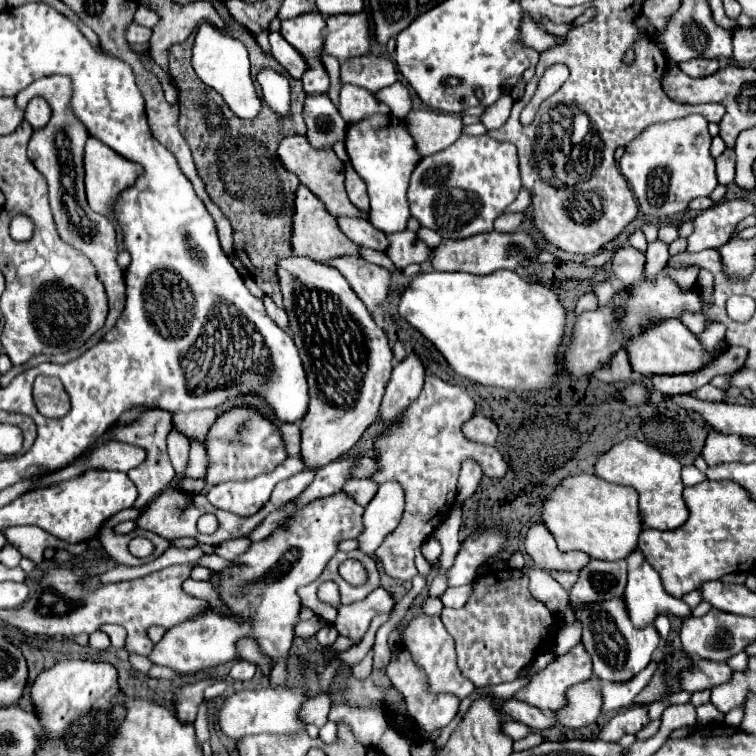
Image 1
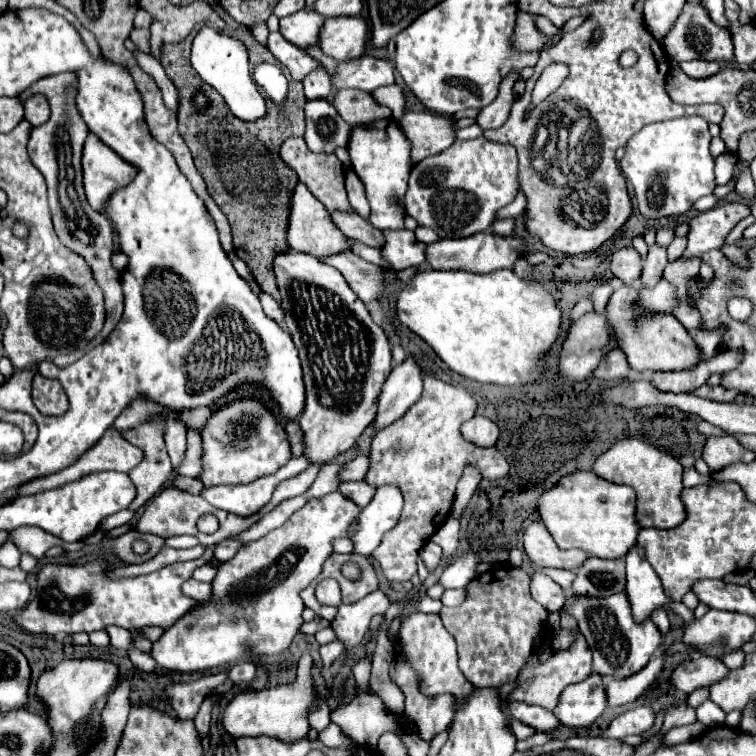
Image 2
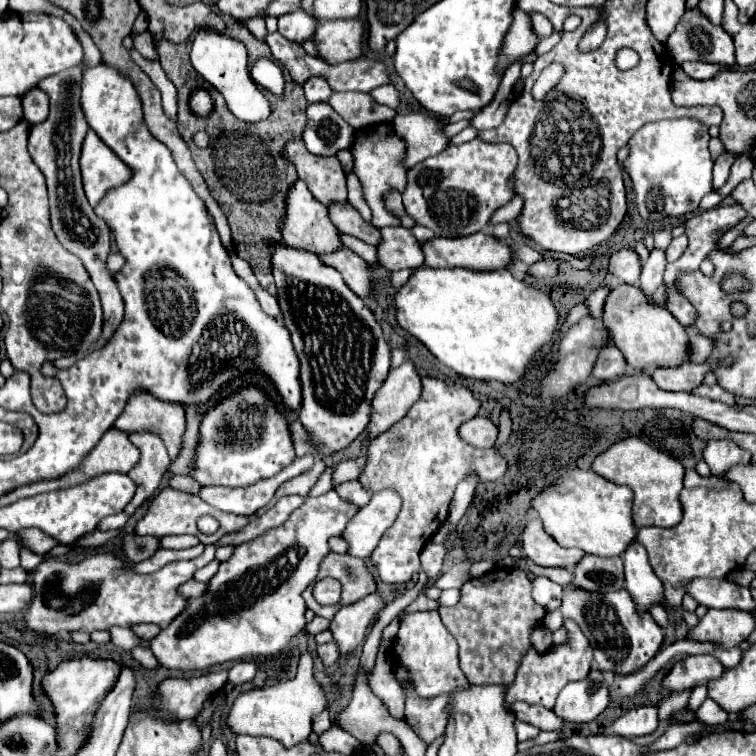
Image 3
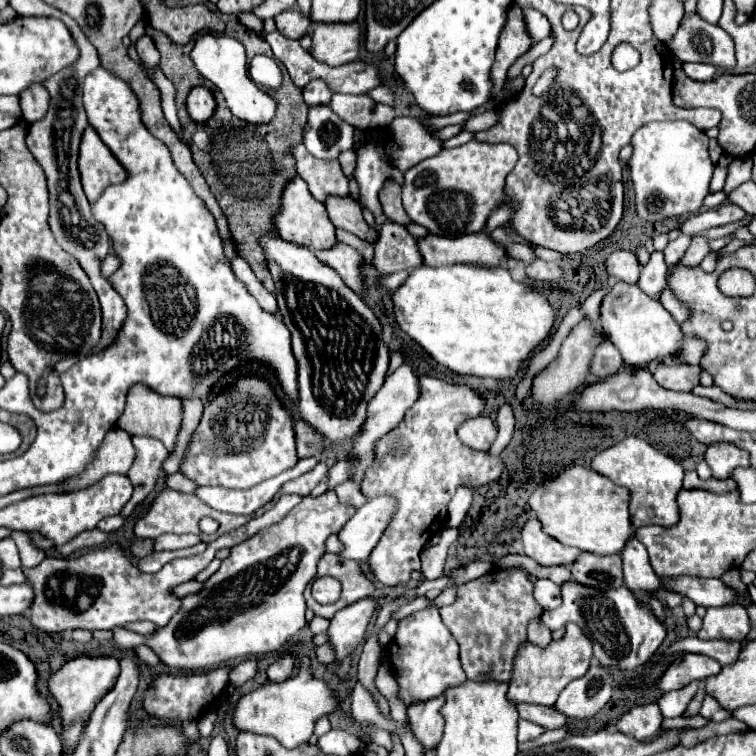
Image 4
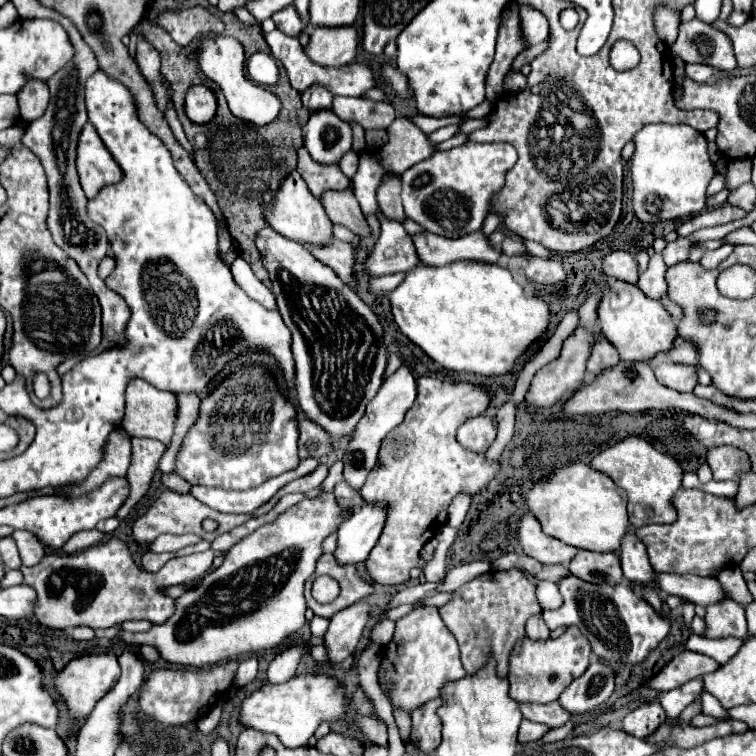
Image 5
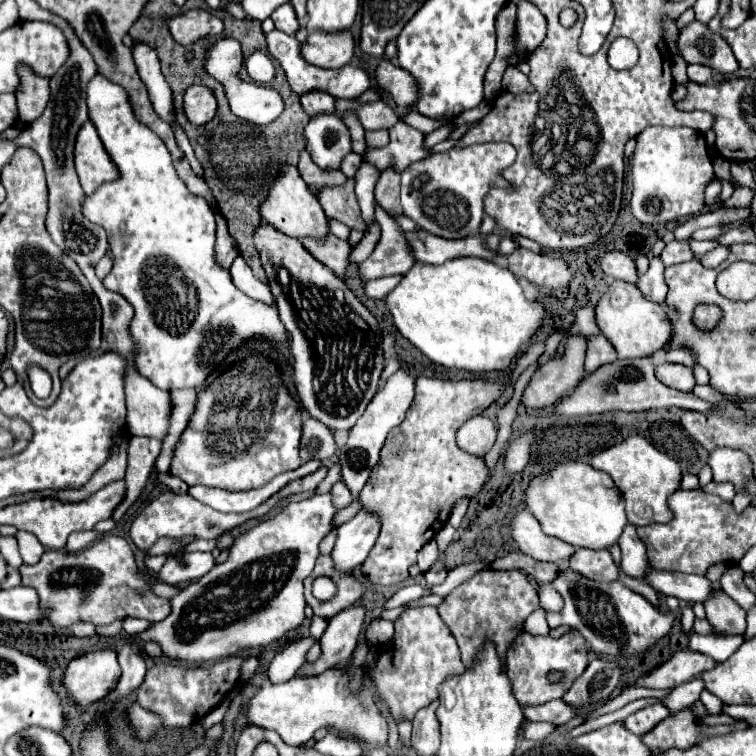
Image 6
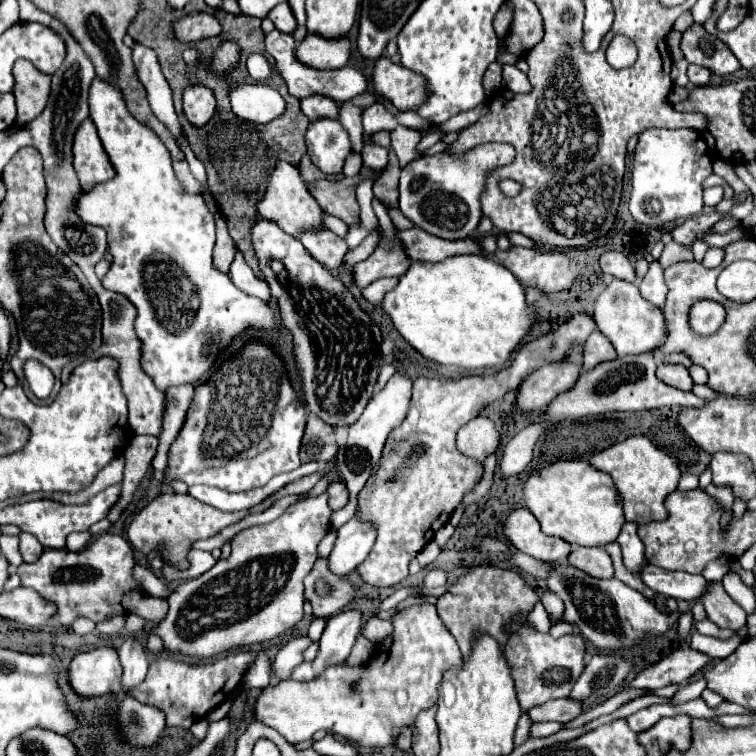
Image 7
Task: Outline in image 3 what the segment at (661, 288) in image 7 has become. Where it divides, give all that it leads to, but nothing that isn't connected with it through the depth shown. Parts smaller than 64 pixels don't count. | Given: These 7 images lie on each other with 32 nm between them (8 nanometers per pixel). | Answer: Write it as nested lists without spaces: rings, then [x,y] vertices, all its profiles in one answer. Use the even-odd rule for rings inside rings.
[[[652,250],[650,258],[646,260],[646,264],[642,266],[642,274],[640,274],[640,288],[646,294],[656,292],[656,288],[660,288],[660,284],[664,284],[664,268],[666,268],[666,258],[664,258],[664,250]]]

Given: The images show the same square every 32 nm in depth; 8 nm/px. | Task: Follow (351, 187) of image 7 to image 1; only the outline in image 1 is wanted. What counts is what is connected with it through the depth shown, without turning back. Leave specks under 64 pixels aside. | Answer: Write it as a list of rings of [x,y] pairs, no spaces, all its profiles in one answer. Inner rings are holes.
[[[338,216],[336,218],[340,230],[356,244],[360,246],[368,246],[374,250],[386,250],[388,240],[386,234],[376,230],[368,220],[364,218],[348,218],[348,216]]]

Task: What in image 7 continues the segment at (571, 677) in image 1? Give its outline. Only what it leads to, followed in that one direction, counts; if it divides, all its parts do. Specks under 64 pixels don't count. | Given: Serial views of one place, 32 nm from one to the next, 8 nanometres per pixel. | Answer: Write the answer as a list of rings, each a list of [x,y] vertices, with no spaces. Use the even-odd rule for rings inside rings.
[[[528,620],[514,626],[514,632],[510,632],[506,640],[504,656],[512,666],[522,712],[528,712],[528,708],[540,706],[552,698],[566,698],[568,692],[572,692],[572,684],[576,684],[584,670],[584,650],[586,642],[582,638],[552,638],[550,632],[536,630]]]

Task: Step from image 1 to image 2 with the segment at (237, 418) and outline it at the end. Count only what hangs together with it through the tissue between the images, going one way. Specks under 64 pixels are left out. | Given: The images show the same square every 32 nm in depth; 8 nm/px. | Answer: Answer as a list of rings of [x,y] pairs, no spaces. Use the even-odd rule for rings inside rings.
[[[256,396],[236,398],[212,412],[202,432],[202,472],[198,480],[208,486],[250,484],[262,476],[274,474],[292,458],[284,436],[284,422]]]

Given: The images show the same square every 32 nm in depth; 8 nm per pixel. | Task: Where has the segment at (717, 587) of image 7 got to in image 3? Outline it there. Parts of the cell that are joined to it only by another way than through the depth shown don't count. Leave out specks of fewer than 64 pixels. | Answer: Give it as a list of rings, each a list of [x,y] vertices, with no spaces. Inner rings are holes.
[[[710,608],[700,624],[690,630],[688,638],[700,642],[716,642],[724,648],[744,642],[754,630],[754,618],[748,612],[732,612],[732,608]]]

